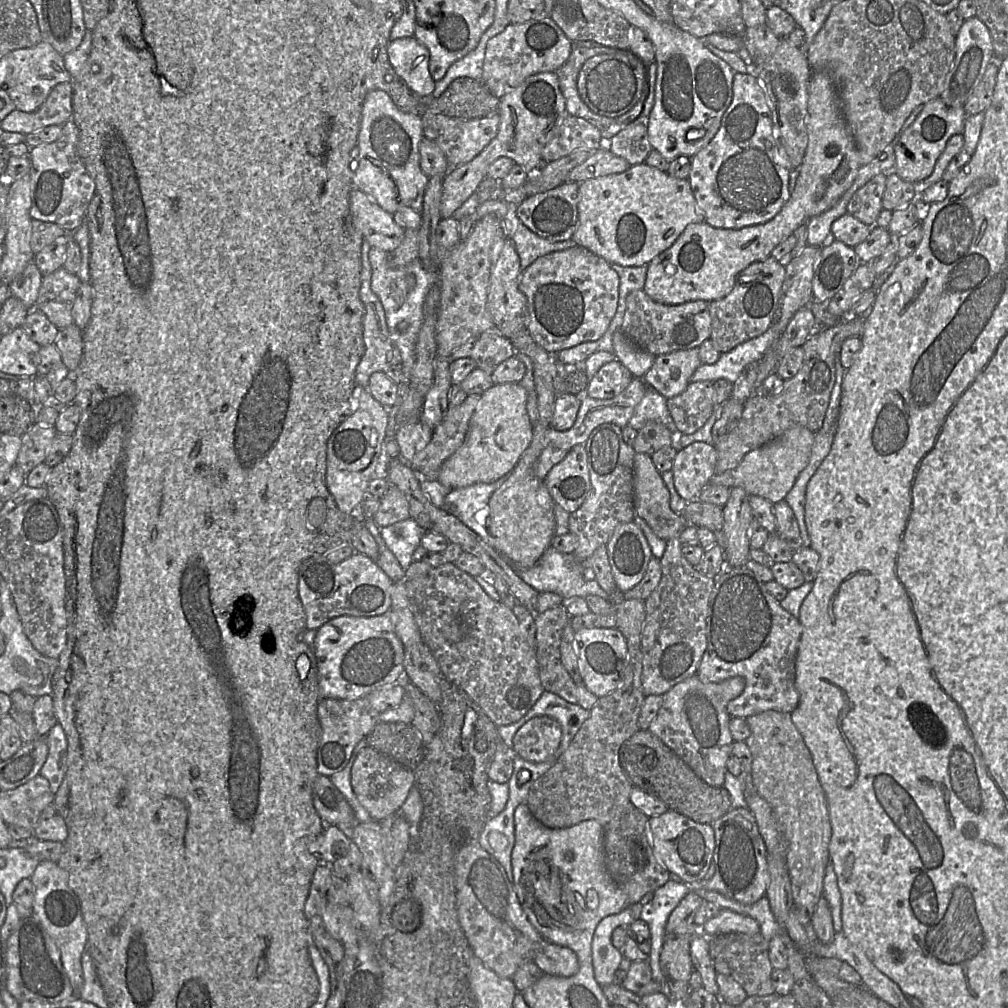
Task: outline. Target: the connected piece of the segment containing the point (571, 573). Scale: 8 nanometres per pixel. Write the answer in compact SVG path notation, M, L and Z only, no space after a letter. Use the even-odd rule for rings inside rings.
M551 545L532 567L524 569L517 566L514 567L517 575L539 594L553 592L560 595L563 599L570 599L572 597L585 599L585 597L589 595L595 595L609 600L615 606L620 605L625 600L623 593L619 591L613 594L607 594L595 581L592 569L584 567L584 565L576 559L574 553L561 553Z

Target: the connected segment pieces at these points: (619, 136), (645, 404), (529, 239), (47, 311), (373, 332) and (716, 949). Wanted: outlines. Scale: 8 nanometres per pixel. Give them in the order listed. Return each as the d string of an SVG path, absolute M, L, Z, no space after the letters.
M630 123L610 139L609 151L630 165L642 164L651 152L646 124Z
M648 386L644 397L635 407L634 413L628 425L635 430L640 430L648 421L653 420L664 424L674 435L678 433L667 408L667 399L657 390Z
M521 222L513 224L513 235L511 238L507 238L515 246L521 263L521 271L541 256L577 246L572 239L560 242L543 239L530 231Z
M61 267L45 275L34 309L43 313L59 330L73 323L73 307L81 285L78 275Z
M364 240L362 244L362 268L360 299L364 305L365 313L363 317L363 340L365 343L365 353L356 369L356 384L367 388L370 376L374 372L384 372L389 367L401 364L401 353L390 337L389 328L385 318L384 308L378 296L371 289L371 265L368 254L371 246Z
M758 933L720 934L708 937L709 954L716 973L732 977L750 996L768 996L775 992L771 974L773 967L769 960L769 941Z

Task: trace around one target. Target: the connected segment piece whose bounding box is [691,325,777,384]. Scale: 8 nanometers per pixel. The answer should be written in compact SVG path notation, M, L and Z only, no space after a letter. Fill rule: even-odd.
M771 327L762 335L745 341L729 352L721 353L714 364L700 365L691 381L711 381L726 379L734 384L743 370L751 363L760 361L777 336Z

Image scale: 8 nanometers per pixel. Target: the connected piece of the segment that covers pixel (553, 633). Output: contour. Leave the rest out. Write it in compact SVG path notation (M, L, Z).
M559 605L542 613L533 613L536 626L536 655L544 690L571 704L577 704L577 688L561 661L561 639L571 616Z

